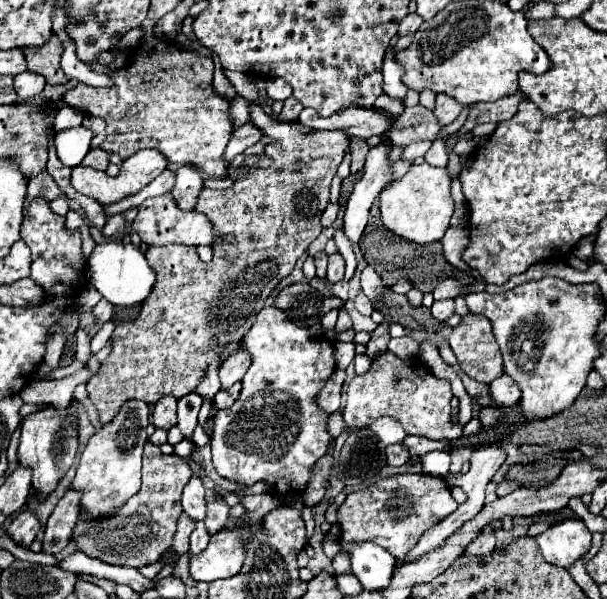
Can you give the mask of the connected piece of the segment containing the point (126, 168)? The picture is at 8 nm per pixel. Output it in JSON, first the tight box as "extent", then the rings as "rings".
{"extent":[72,149,168,205],"rings":[[[142,149],[138,153],[134,153],[132,157],[128,157],[122,167],[120,167],[120,175],[116,177],[108,177],[104,171],[96,171],[96,169],[90,169],[90,167],[74,167],[72,169],[72,185],[78,193],[98,201],[100,205],[114,205],[130,195],[136,195],[140,189],[144,189],[154,177],[158,177],[164,169],[168,167],[166,163],[166,157],[160,155],[160,151],[154,151],[154,149]]]}

